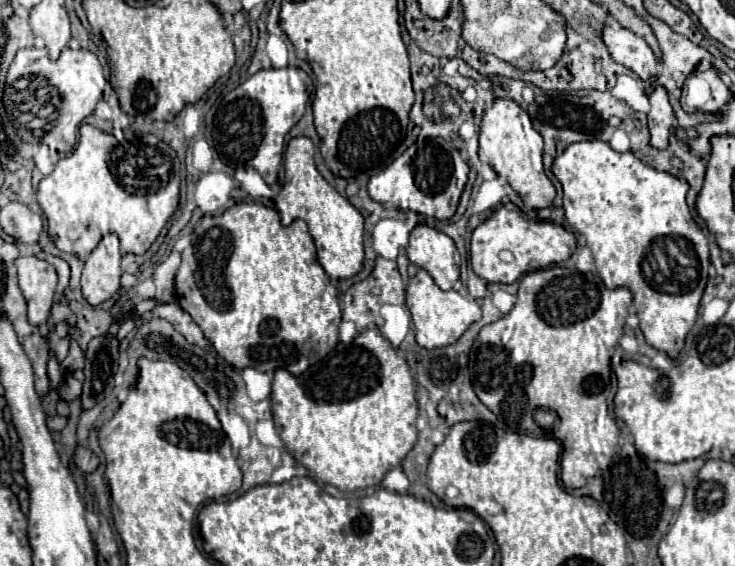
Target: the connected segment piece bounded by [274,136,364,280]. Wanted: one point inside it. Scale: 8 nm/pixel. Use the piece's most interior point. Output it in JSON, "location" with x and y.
{"location":[337,227]}

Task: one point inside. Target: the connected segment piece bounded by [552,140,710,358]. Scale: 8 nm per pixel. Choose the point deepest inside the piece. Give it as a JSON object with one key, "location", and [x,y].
{"location":[620,205]}

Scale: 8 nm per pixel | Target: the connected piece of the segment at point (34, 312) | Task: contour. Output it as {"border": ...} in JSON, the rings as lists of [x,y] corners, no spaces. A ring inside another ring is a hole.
{"border":[[[20,256],[14,266],[18,272],[18,288],[28,304],[28,322],[34,326],[46,324],[58,284],[54,266],[36,256]]]}

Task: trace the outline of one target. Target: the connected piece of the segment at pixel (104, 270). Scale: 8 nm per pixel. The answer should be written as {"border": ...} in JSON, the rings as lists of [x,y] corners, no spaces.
{"border":[[[106,234],[82,270],[82,296],[88,304],[98,306],[120,290],[120,258],[116,234]]]}

